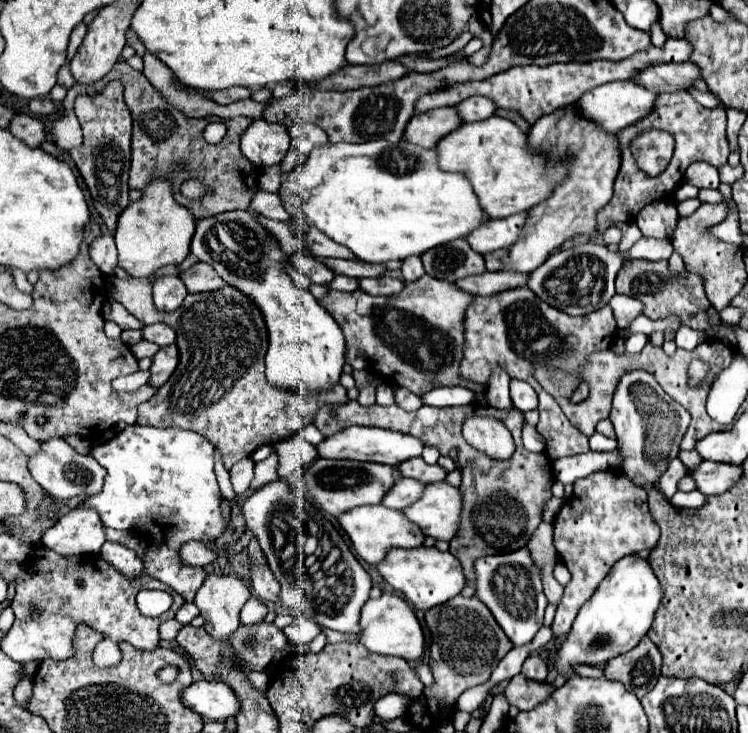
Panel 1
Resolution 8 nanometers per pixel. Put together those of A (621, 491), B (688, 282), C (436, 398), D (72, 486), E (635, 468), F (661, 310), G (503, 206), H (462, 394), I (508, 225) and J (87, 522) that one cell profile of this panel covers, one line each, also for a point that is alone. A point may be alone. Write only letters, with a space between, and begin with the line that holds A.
A
B F
C H
D
E
G
I
J

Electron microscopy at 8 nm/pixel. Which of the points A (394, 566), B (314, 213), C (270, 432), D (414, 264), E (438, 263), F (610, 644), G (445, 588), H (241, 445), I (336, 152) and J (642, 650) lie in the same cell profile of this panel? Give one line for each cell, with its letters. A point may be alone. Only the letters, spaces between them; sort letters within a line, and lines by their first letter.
A G
B I
C H
D
E
F
J

